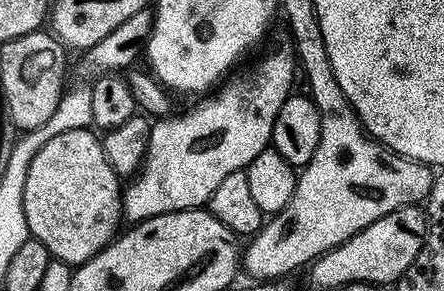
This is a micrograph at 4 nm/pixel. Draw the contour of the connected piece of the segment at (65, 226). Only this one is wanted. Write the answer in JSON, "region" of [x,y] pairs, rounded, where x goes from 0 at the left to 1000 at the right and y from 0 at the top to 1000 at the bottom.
{"region":[[[178,440],[149,447],[113,474],[113,488],[104,488],[86,529],[77,529],[59,598],[54,746],[70,821],[95,832],[110,883],[155,914],[178,914],[221,876],[252,835],[273,780],[268,770],[275,770],[275,619],[261,567],[243,546],[227,471],[214,460],[214,450],[198,440]]]}

